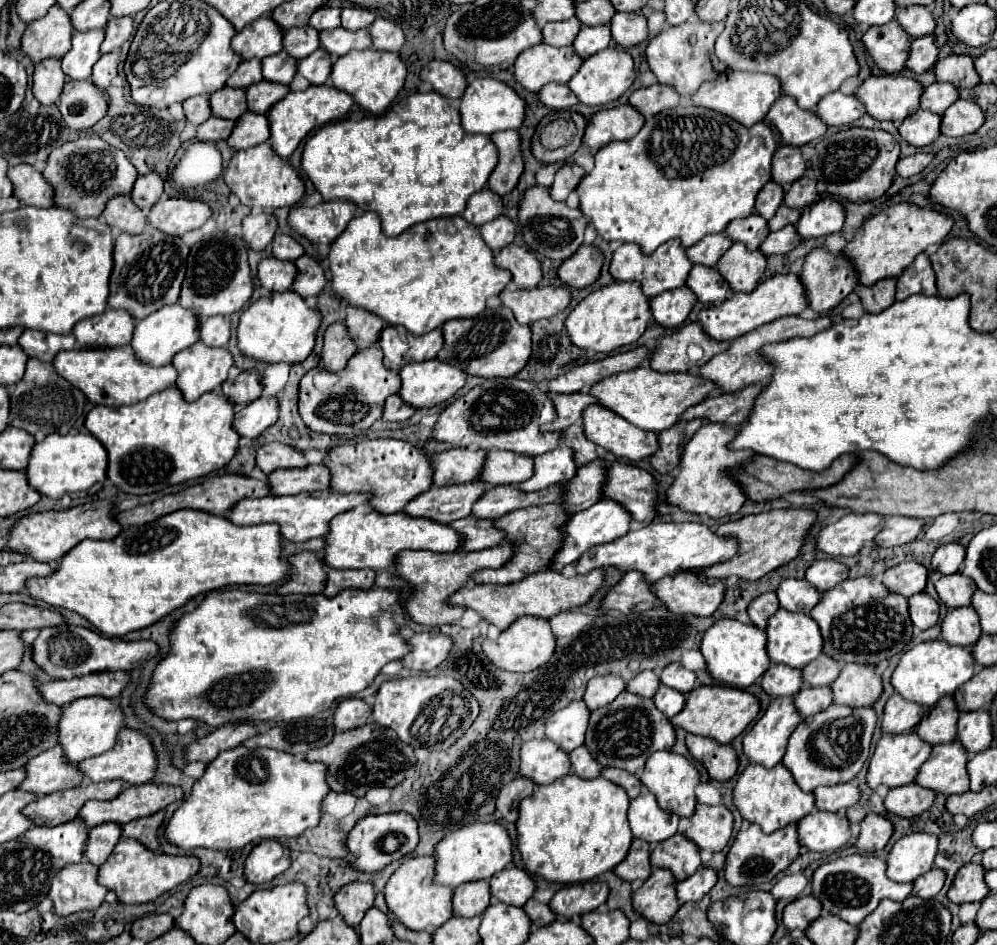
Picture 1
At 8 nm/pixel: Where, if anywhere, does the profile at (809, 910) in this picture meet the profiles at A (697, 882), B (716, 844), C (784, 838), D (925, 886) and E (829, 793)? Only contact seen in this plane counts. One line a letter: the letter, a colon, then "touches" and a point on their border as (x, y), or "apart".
A: apart
B: apart
C: apart
D: apart
E: apart

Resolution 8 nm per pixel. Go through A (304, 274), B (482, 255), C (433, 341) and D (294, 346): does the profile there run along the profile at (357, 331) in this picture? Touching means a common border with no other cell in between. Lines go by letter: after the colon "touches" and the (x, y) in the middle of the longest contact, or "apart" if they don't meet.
A: apart
B: touches (369, 312)
C: touches (379, 333)
D: apart

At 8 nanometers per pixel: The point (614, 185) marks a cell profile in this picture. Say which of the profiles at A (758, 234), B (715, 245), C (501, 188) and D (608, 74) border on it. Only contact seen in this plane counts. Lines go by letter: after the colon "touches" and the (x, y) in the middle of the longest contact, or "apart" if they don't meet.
A: touches (735, 220)
B: touches (703, 237)
C: apart
D: apart

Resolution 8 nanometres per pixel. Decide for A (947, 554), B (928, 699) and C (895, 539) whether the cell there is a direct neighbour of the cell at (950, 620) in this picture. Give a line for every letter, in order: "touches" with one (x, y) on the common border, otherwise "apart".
A: apart
B: touches (954, 645)
C: apart

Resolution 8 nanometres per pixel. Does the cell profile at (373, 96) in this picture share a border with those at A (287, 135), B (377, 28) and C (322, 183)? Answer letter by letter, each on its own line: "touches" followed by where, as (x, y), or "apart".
A: touches (342, 91)
B: touches (384, 50)
C: touches (384, 112)

